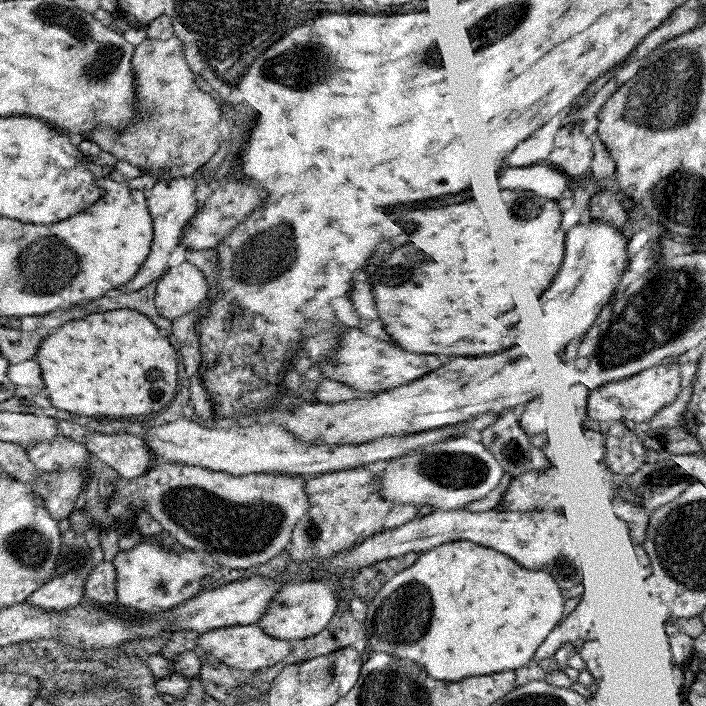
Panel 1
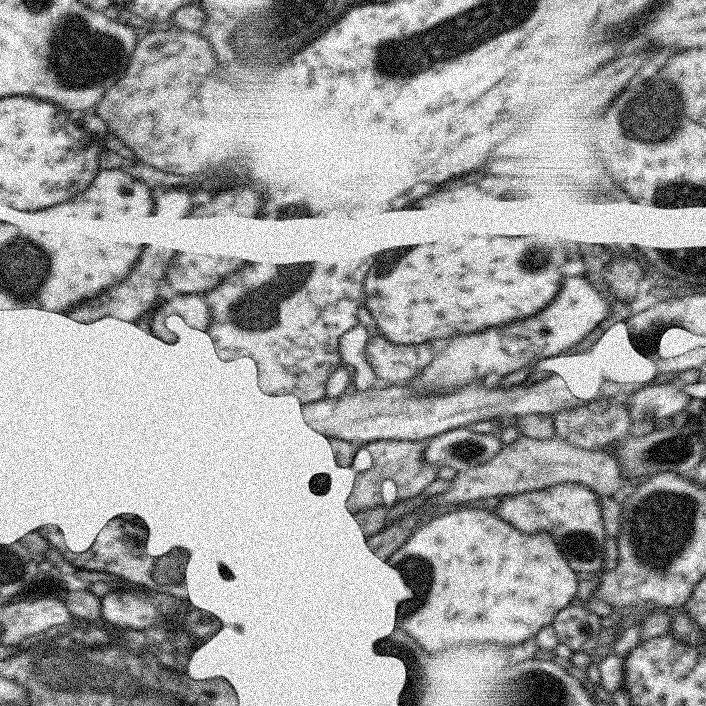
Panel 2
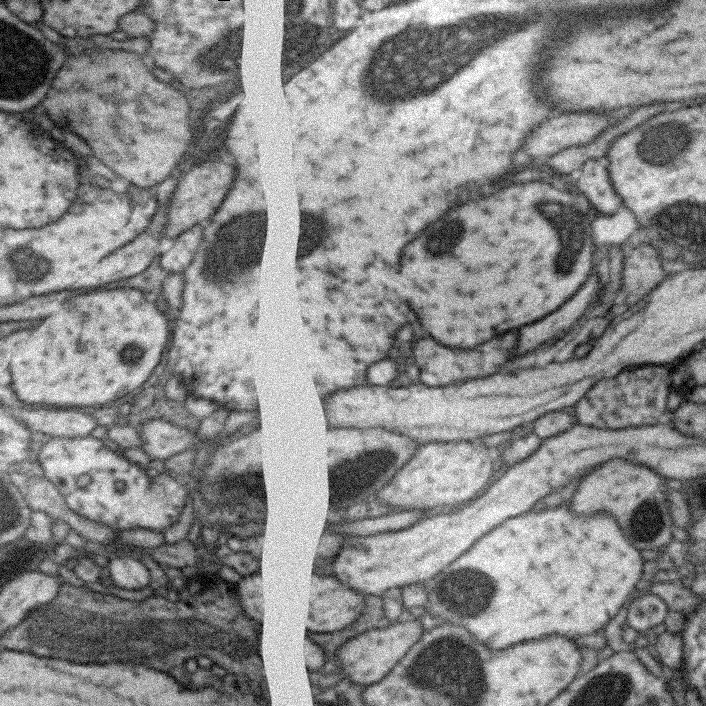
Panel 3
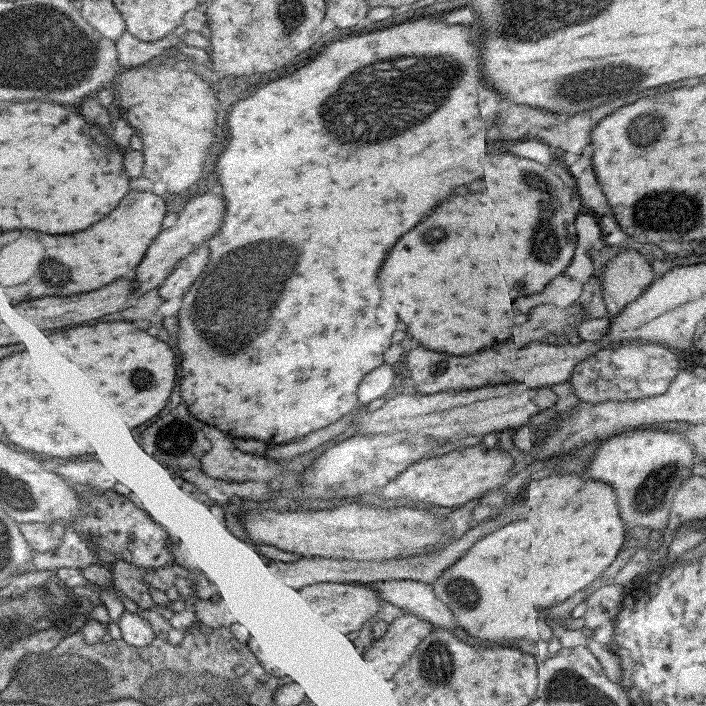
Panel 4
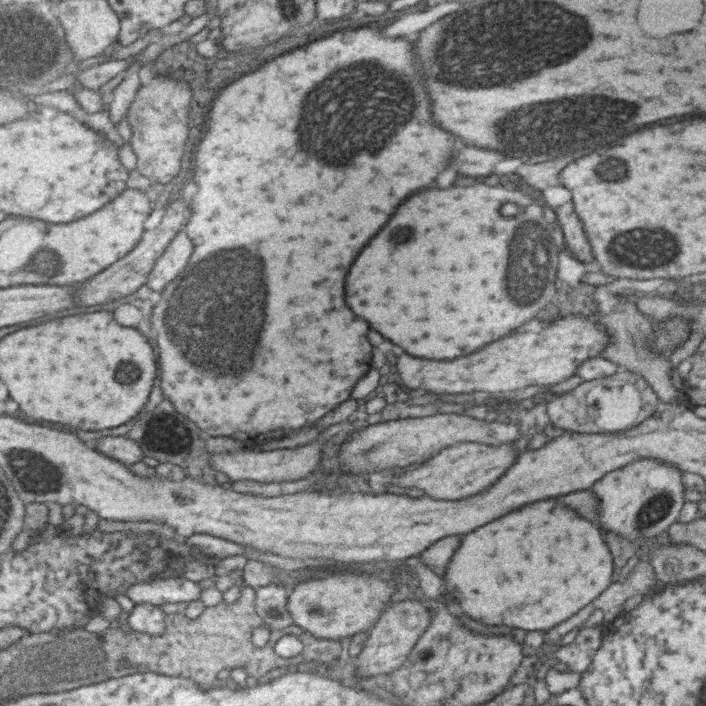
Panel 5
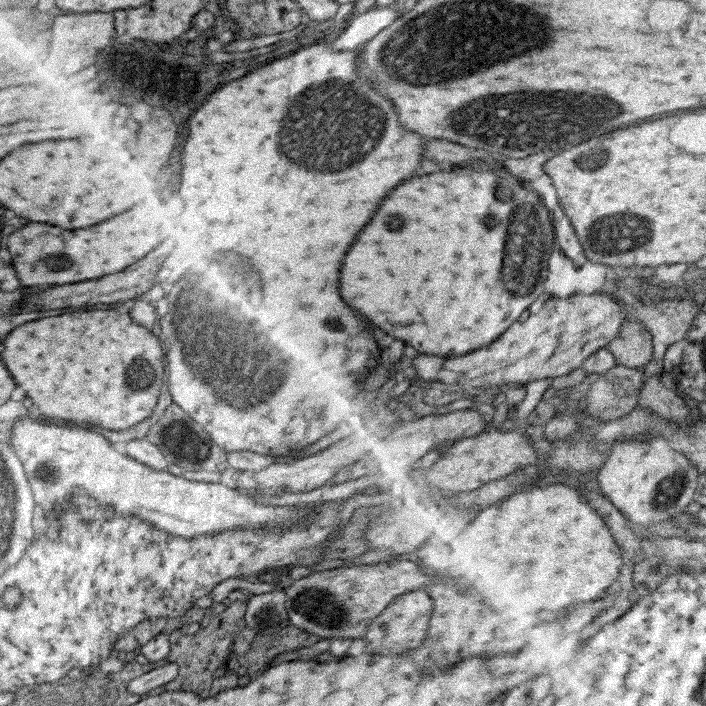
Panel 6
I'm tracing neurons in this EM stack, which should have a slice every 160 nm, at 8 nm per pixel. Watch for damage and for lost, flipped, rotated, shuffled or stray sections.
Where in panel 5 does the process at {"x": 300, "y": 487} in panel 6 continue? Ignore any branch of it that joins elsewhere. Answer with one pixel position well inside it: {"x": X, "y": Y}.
{"x": 282, "y": 465}

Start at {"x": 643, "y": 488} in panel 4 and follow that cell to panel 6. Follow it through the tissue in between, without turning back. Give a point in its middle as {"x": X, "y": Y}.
{"x": 644, "y": 481}

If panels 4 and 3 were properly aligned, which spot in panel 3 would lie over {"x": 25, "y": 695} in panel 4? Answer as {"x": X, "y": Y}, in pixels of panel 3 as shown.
{"x": 22, "y": 647}

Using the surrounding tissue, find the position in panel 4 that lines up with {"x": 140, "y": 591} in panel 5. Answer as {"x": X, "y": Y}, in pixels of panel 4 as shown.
{"x": 134, "y": 614}

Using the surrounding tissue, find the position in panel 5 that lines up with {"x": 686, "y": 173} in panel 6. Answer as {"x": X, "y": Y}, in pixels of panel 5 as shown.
{"x": 696, "y": 185}

